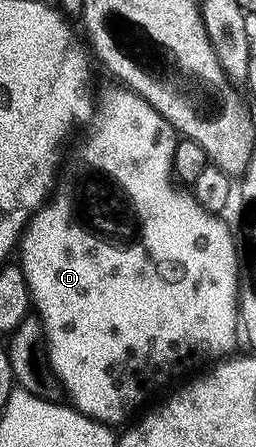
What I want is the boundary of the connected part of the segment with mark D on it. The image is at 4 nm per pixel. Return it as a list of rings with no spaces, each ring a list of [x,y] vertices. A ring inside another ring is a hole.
[[[114,87],[118,89],[106,89],[102,93],[102,98],[98,97],[96,101],[96,112],[93,114],[91,123],[87,128],[88,141],[86,143],[86,183],[84,185],[84,191],[80,195],[80,201],[72,201],[68,197],[53,196],[49,203],[42,206],[33,217],[30,218],[29,223],[26,224],[26,228],[22,231],[20,238],[20,253],[22,249],[22,258],[20,258],[20,264],[24,271],[24,279],[28,283],[28,291],[30,292],[30,300],[32,302],[32,309],[35,314],[38,315],[42,321],[43,331],[45,333],[46,351],[49,354],[49,363],[53,369],[53,373],[58,377],[59,382],[62,385],[62,392],[68,398],[69,404],[73,405],[78,412],[83,413],[85,417],[91,417],[92,419],[99,421],[101,425],[109,425],[111,427],[119,427],[118,425],[125,426],[127,422],[135,416],[134,412],[149,399],[153,393],[158,393],[165,387],[169,381],[174,381],[178,377],[178,373],[186,373],[189,369],[194,369],[197,365],[205,366],[207,363],[217,363],[233,354],[234,349],[238,345],[238,337],[240,341],[240,320],[239,320],[239,242],[236,237],[230,234],[228,226],[222,222],[223,218],[217,213],[210,213],[204,208],[203,205],[195,199],[193,192],[189,188],[183,187],[176,180],[174,175],[174,152],[178,146],[179,138],[176,136],[176,130],[160,116],[154,108],[152,108],[148,102],[139,93],[134,93],[132,90],[125,87]],[[120,211],[126,211],[133,213],[133,221],[129,223],[128,227],[134,231],[137,229],[137,223],[142,224],[142,233],[122,233],[117,235],[118,221],[120,219]]]

